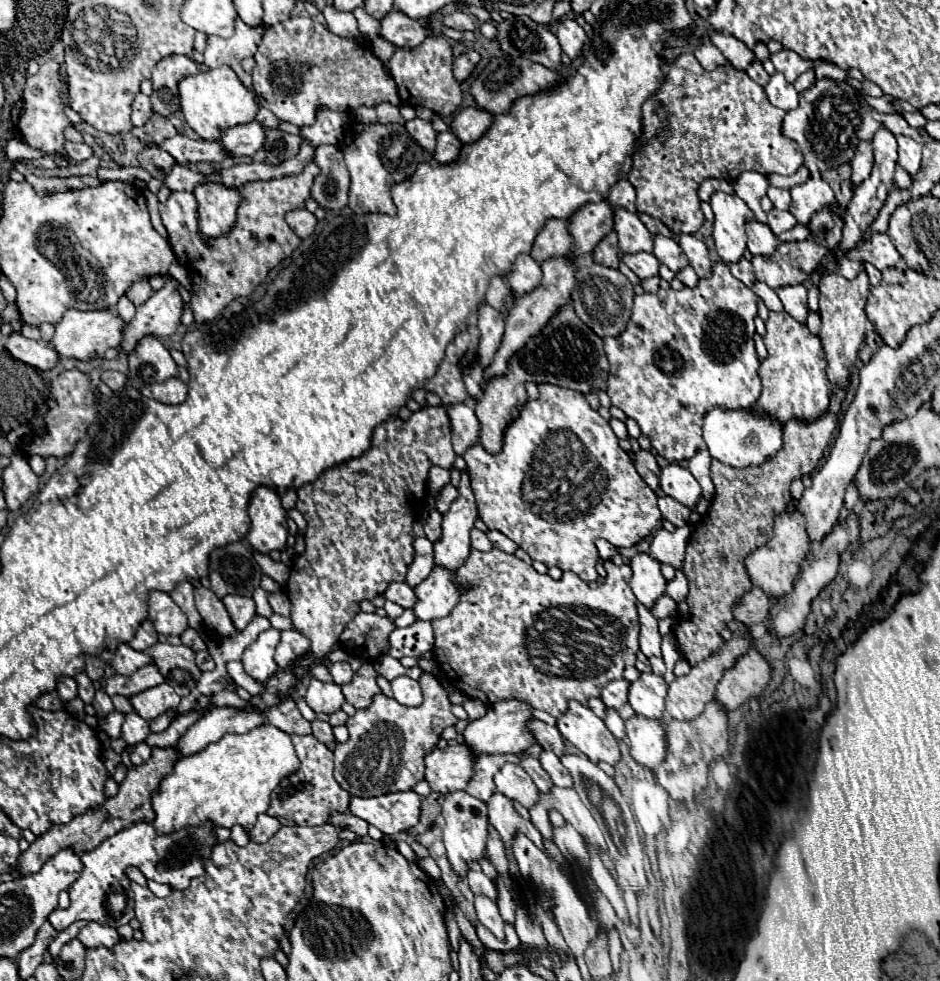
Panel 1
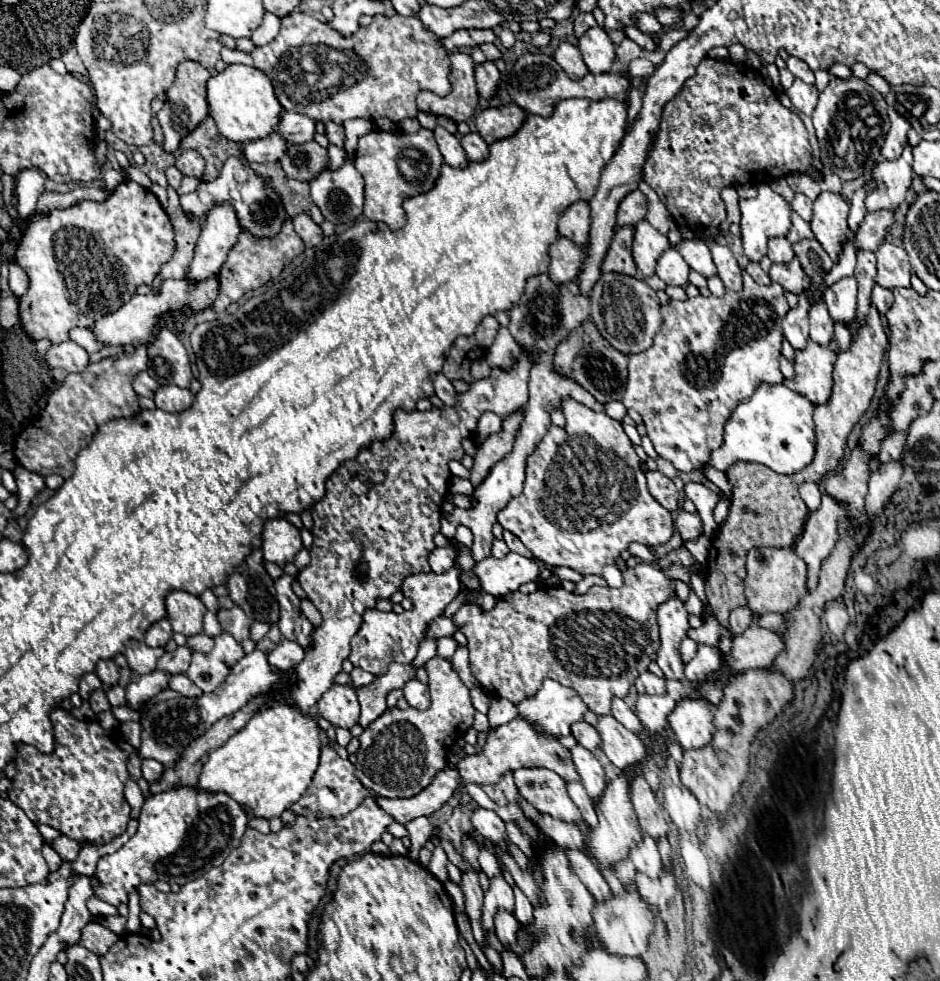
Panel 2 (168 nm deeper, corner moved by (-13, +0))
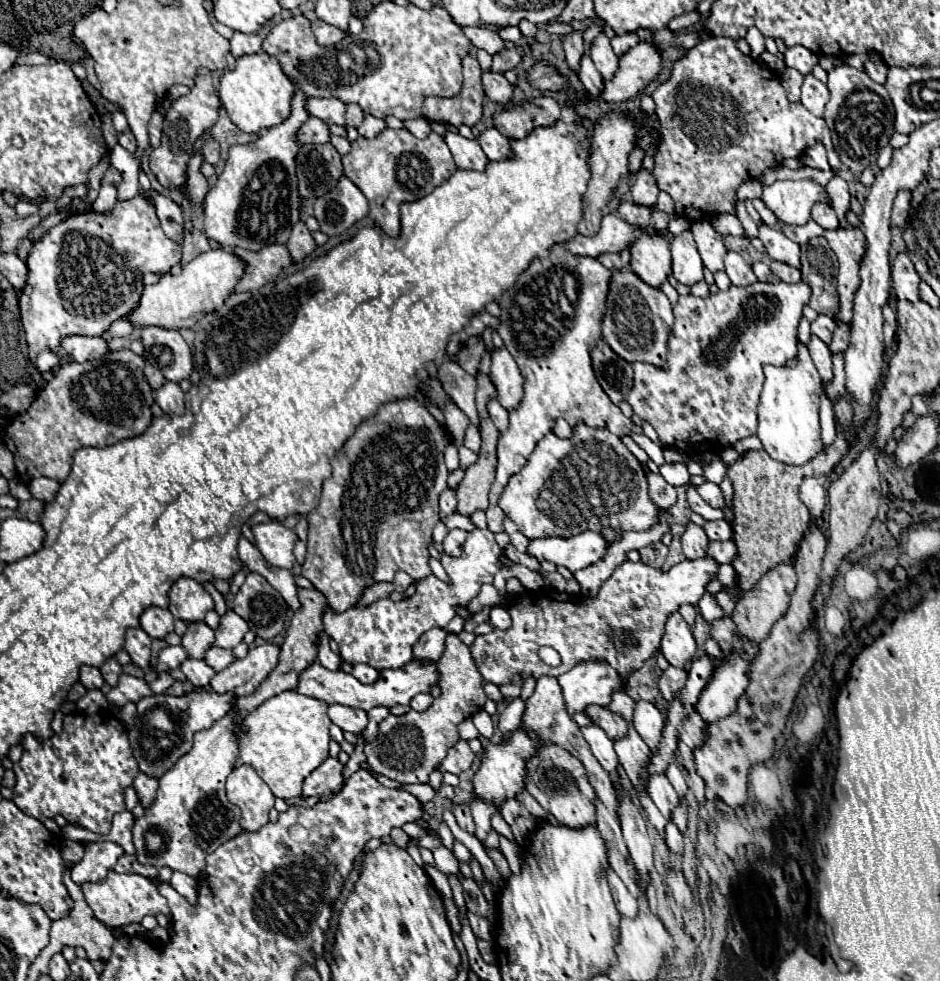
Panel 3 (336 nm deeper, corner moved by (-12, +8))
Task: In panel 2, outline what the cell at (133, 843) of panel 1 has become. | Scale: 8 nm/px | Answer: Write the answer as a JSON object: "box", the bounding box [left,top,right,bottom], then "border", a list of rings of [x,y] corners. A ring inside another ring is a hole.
{"box":[96,785,248,905],"border":[[[178,785],[148,797],[142,805],[136,835],[130,837],[116,853],[98,861],[96,897],[120,905],[128,903],[128,893],[140,883],[152,883],[160,877],[180,879],[180,885],[196,881],[214,865],[220,865],[248,827],[248,817],[240,805],[226,793],[210,793],[198,787]]]}

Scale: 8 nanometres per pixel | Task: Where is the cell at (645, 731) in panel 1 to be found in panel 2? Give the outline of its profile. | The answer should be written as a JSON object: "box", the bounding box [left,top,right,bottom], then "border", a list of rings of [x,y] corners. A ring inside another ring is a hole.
{"box":[666,699,716,749],"border":[[[684,699],[676,705],[666,719],[682,749],[698,749],[712,741],[712,735],[716,733],[714,711],[716,705],[708,701]]]}

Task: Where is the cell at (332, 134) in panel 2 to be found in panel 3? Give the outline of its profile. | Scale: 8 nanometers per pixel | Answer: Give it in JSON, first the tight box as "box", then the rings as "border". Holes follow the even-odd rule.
{"box":[345,105,363,129],"border":[[[347,105],[345,109],[345,129],[359,127],[363,121],[363,111],[357,105]]]}

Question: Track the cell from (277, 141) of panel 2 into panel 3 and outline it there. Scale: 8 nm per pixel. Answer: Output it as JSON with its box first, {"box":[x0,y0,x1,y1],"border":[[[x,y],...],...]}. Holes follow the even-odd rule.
{"box":[297,117,329,145],"border":[[[309,117],[305,125],[301,125],[301,137],[297,137],[299,145],[305,143],[327,143],[329,141],[329,129],[327,123],[315,117]]]}

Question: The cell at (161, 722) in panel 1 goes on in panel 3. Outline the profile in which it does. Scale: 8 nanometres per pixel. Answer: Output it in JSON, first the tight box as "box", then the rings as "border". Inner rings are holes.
{"box":[129,691,233,777],"border":[[[191,691],[185,697],[151,695],[137,703],[135,725],[129,731],[129,741],[133,755],[143,773],[161,777],[169,771],[179,757],[183,757],[193,747],[193,735],[201,729],[209,729],[213,721],[225,717],[233,705],[233,693],[213,693],[213,691]]]}

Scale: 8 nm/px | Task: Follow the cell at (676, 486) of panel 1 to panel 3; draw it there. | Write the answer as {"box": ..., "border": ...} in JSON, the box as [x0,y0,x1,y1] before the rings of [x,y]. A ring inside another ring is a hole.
{"box":[697,481,725,507],"border":[[[705,481],[703,485],[697,487],[697,493],[699,493],[699,495],[701,495],[709,505],[713,505],[713,507],[723,507],[723,505],[725,505],[723,493],[721,493],[719,485],[715,485],[715,483]]]}

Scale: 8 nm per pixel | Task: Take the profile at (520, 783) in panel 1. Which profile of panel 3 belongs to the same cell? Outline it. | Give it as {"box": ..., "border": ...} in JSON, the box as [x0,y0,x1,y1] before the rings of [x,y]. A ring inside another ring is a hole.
{"box":[525,745,595,827],"border":[[[545,745],[533,761],[529,761],[529,773],[525,775],[525,789],[539,801],[539,805],[549,811],[557,823],[565,827],[585,827],[595,823],[595,791],[587,781],[583,765],[557,745]]]}

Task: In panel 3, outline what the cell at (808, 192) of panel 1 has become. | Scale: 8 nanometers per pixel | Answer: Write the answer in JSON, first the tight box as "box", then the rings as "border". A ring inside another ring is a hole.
{"box":[825,225,865,325],"border":[[[839,225],[837,229],[827,229],[825,239],[839,259],[839,275],[837,275],[837,291],[841,299],[841,307],[835,313],[835,319],[851,325],[853,313],[853,293],[859,287],[859,261],[865,253],[865,237],[859,227]]]}

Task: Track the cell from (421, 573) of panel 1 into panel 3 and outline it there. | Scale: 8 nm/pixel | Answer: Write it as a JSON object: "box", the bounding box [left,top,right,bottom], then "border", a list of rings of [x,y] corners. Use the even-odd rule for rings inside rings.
{"box":[443,529,467,557],"border":[[[451,529],[451,531],[447,533],[447,537],[443,539],[445,553],[451,555],[451,557],[459,557],[459,555],[461,555],[461,547],[463,547],[463,543],[465,543],[465,537],[467,537],[467,531]]]}

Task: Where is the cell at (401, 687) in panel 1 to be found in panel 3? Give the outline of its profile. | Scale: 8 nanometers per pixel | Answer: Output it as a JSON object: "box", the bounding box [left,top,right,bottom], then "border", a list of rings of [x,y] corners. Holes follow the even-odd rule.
{"box":[411,693,433,711],"border":[[[417,693],[413,699],[411,699],[411,709],[415,709],[415,711],[425,711],[429,705],[431,705],[431,701],[433,701],[433,695],[431,693]]]}

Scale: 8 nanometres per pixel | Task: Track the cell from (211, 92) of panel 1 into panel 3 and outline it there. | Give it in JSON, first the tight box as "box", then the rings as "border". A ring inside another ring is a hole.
{"box":[219,53,293,133],"border":[[[267,53],[245,55],[237,59],[237,67],[225,69],[219,79],[219,99],[223,109],[229,113],[233,125],[237,125],[243,133],[259,133],[261,129],[271,129],[273,125],[281,125],[291,113],[293,85],[289,77],[281,71],[281,65],[275,57]]]}

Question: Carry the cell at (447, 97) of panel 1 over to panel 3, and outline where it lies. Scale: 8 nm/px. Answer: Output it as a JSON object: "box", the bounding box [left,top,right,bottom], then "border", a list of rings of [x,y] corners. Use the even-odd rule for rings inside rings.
{"box":[423,57,481,127],"border":[[[463,57],[463,87],[455,97],[427,97],[423,101],[423,117],[453,127],[473,127],[481,119],[481,67],[475,57]]]}

